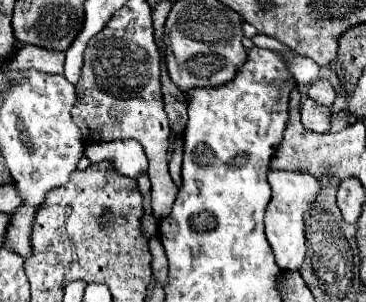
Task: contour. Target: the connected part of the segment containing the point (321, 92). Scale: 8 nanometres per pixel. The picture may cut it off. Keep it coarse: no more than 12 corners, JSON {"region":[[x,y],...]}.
{"region":[[327,79],[309,85],[307,95],[331,107],[335,91]]}

